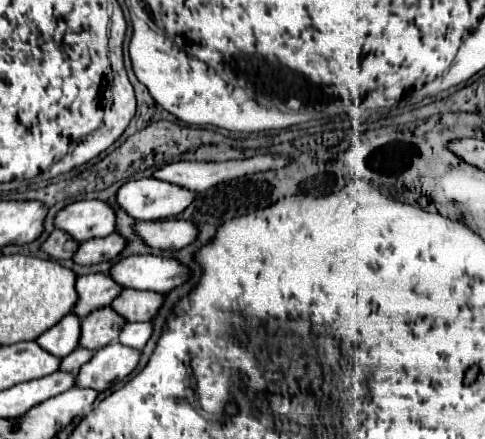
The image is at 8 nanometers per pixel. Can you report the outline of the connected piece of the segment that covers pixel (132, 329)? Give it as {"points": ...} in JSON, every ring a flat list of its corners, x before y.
{"points":[[134,322,134,324,124,324,118,336,118,342,122,346,130,346,134,350,142,350,144,344,148,342,152,334,152,324,150,322]]}

